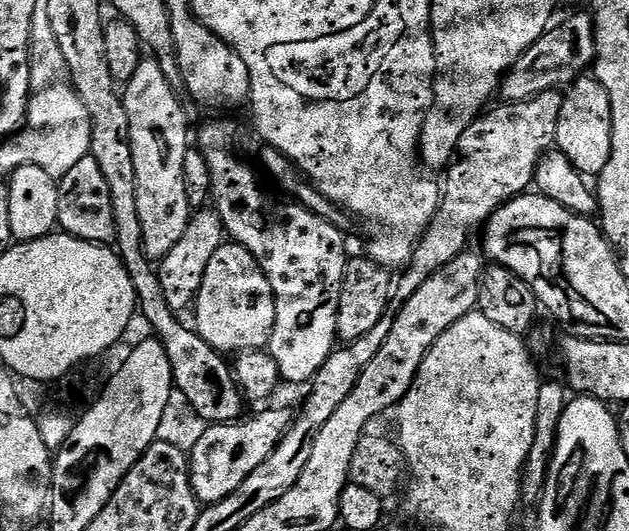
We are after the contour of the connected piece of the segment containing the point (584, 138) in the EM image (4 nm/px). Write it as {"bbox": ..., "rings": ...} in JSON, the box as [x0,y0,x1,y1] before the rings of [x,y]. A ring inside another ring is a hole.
{"bbox":[556,77,610,177],"rings":[[[581,77],[567,88],[562,113],[558,116],[556,147],[571,161],[574,169],[585,177],[595,177],[610,161],[610,97],[594,77]]]}

